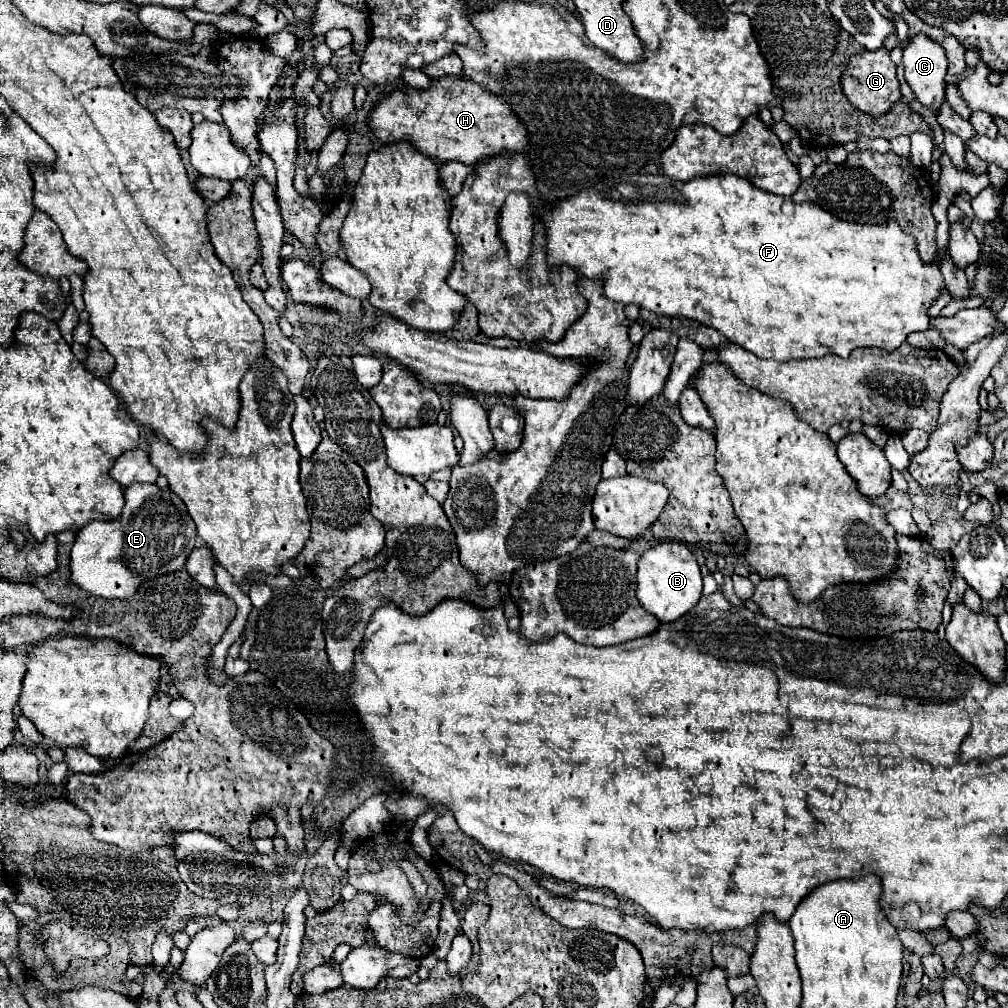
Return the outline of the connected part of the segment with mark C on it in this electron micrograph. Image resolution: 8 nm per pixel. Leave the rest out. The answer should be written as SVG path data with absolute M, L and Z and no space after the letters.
M912 36L904 48L902 64L904 78L914 90L916 98L922 104L938 110L944 104L948 68L944 48L940 48L930 36Z

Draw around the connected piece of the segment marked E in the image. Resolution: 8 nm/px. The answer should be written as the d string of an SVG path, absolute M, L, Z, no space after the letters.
M134 482L124 490L124 498L126 506L120 518L112 522L92 522L84 526L76 536L76 544L72 546L70 578L88 594L118 600L132 598L132 594L138 592L138 584L168 572L182 570L188 554L196 548L196 526L188 516L184 502L180 502L176 494L172 494L170 490L160 490L156 484Z

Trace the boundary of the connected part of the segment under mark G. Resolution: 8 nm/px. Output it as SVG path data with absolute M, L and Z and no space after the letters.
M882 48L878 52L864 52L852 56L848 70L842 74L842 86L846 98L852 102L854 108L872 114L872 116L882 116L886 114L900 98L900 80L896 78L896 64L890 60L890 50Z

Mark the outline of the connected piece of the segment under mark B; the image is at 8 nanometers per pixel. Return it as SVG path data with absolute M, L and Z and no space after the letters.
M658 542L646 550L638 562L636 598L642 608L654 614L660 622L672 622L692 610L702 596L700 566L684 542Z

